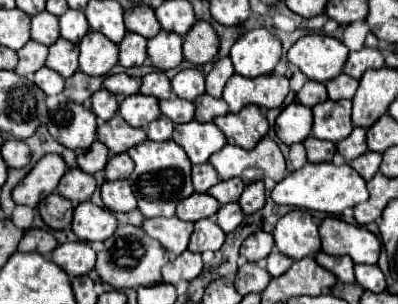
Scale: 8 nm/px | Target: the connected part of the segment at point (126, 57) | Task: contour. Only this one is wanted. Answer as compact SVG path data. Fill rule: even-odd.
M126 32L124 40L118 44L120 48L120 64L124 68L142 66L146 62L146 38L134 32Z

